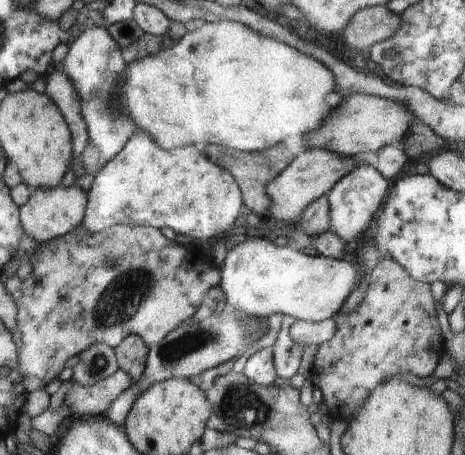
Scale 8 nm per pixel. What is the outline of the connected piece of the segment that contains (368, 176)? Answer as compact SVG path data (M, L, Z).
M361 163L350 173L343 175L339 179L338 185L327 194L331 202L332 231L340 236L345 243L358 239L368 229L386 191L388 191L388 180L384 179L378 170L370 164Z

